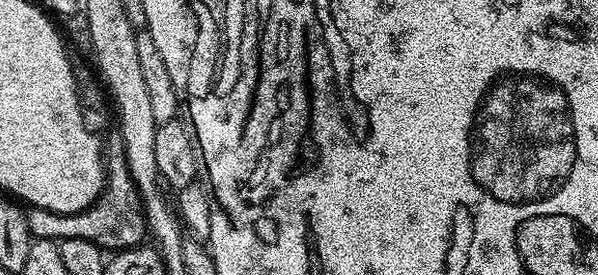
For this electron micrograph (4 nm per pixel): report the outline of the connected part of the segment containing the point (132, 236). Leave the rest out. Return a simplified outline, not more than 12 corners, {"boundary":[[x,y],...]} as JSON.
{"boundary":[[118,130],[103,137],[105,186],[86,210],[31,207],[33,239],[85,238],[105,252],[147,237]]}

